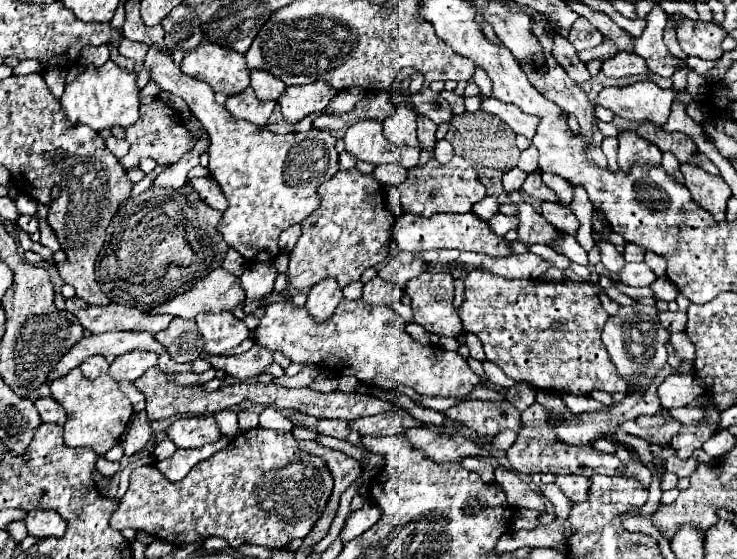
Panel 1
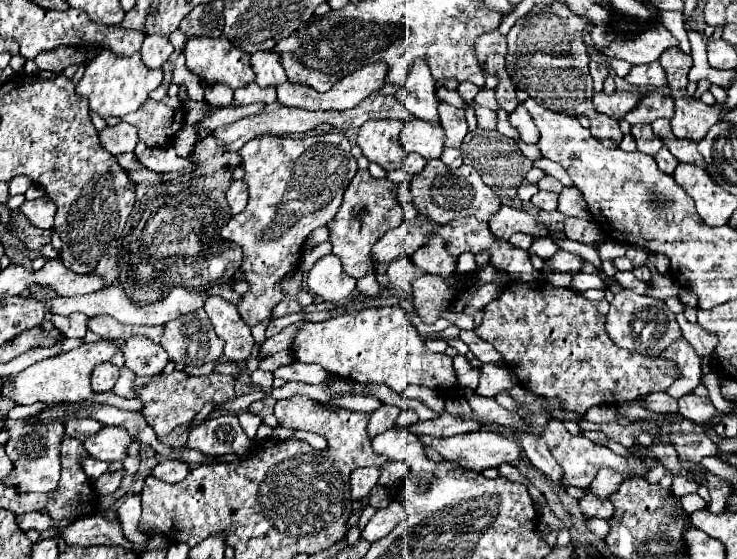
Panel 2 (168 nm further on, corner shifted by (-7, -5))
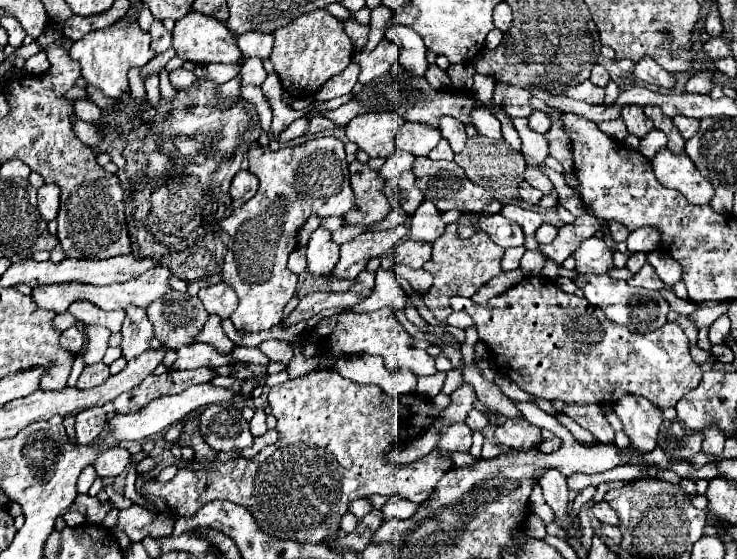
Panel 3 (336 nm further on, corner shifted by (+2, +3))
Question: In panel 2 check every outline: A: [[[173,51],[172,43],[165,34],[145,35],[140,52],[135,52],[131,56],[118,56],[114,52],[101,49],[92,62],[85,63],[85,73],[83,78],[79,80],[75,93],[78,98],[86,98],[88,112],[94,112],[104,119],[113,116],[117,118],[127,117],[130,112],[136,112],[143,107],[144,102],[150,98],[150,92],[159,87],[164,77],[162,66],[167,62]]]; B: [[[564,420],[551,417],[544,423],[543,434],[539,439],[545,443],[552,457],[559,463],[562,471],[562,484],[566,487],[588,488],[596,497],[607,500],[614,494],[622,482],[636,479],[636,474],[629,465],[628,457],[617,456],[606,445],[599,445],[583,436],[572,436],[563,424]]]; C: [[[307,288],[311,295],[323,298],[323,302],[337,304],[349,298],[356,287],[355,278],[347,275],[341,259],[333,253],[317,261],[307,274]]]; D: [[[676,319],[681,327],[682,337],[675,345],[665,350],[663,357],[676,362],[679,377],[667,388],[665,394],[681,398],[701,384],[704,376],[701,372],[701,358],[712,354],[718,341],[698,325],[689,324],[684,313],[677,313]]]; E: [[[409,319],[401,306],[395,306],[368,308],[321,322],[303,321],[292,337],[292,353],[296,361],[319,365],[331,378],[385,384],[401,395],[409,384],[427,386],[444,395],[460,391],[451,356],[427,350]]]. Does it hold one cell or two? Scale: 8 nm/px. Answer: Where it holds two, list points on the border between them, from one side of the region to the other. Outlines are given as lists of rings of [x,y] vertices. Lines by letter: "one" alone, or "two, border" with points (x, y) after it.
A: two, border (140, 52), (140, 60), (149, 69), (161, 68)
B: two, border (623, 481), (622, 476), (616, 470), (609, 466), (603, 466), (594, 476), (588, 487)
C: one
D: two, border (681, 337), (692, 347), (701, 357)
E: one

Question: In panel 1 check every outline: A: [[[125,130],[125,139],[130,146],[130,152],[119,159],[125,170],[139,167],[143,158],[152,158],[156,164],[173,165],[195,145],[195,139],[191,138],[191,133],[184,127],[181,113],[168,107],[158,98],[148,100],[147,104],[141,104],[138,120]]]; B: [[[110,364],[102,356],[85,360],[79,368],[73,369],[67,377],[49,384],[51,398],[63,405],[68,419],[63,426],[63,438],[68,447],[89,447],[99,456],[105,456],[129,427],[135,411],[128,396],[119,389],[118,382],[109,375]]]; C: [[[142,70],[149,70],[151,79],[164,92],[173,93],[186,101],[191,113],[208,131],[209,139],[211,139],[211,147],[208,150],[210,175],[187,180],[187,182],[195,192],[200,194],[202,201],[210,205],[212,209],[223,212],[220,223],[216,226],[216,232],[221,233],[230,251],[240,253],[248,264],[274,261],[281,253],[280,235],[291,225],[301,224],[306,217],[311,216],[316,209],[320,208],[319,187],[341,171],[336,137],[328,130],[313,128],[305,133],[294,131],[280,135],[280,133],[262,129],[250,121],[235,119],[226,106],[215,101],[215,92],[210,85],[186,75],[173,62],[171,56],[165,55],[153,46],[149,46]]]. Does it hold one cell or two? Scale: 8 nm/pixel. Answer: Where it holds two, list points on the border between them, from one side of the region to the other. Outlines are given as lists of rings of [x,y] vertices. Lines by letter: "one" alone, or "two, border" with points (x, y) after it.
A: one
B: two, border (79, 368), (90, 380), (101, 374), (108, 374)
C: two, border (209, 175), (217, 182), (227, 199), (228, 206), (222, 211)

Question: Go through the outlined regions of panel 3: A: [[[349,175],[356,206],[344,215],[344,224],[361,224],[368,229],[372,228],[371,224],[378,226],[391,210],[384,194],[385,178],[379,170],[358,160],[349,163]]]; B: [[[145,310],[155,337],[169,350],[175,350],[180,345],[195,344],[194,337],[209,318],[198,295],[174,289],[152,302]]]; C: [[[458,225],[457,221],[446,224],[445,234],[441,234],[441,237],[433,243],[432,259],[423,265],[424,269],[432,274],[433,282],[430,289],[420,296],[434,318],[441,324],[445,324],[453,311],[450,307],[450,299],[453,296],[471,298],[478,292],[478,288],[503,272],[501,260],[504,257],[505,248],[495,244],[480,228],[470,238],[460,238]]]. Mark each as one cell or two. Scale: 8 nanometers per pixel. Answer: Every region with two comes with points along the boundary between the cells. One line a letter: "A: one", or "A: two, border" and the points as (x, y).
A: one
B: one
C: one

